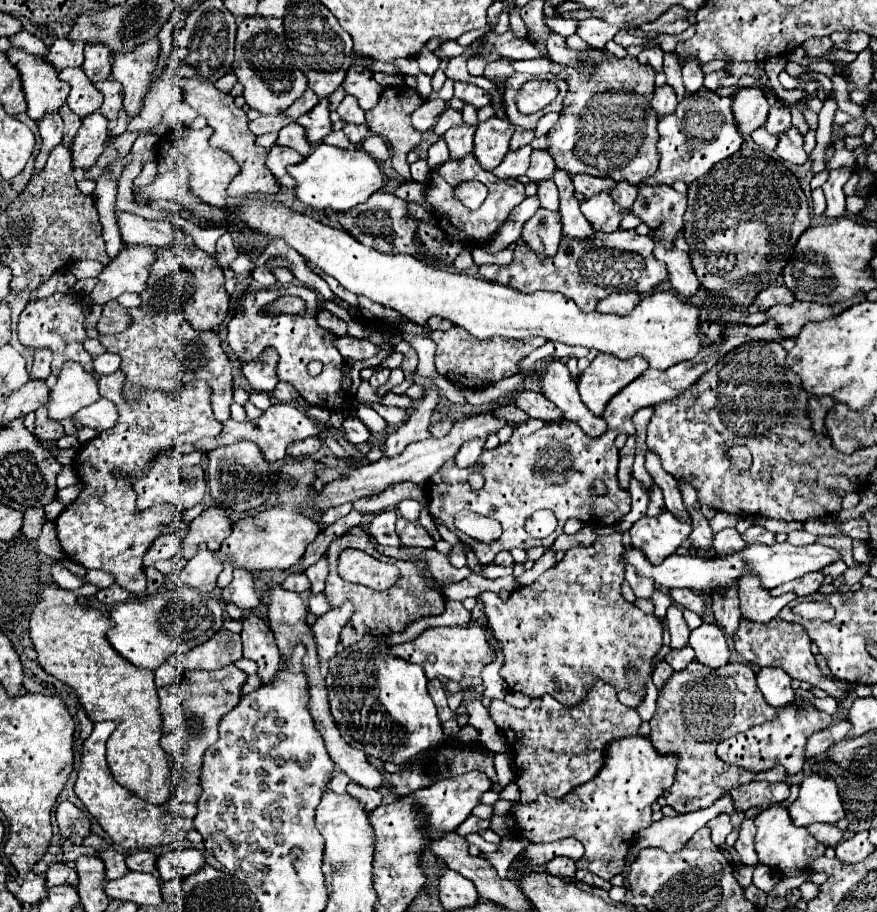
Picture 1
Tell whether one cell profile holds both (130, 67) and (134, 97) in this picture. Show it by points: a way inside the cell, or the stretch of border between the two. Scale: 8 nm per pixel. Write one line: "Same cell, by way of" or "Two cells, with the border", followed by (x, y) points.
Same cell, by way of (137, 83)

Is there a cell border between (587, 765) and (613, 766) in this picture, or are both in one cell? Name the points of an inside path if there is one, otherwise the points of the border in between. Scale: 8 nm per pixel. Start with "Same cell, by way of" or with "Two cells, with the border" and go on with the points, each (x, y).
Two cells, with the border (542, 796), (563, 798), (563, 796), (572, 792), (581, 784), (586, 784), (602, 768), (607, 746), (613, 740), (639, 735)

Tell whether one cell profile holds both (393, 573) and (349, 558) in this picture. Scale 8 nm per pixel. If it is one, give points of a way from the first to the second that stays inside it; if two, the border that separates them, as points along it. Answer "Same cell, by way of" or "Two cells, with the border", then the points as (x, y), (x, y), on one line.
Same cell, by way of (363, 560)

